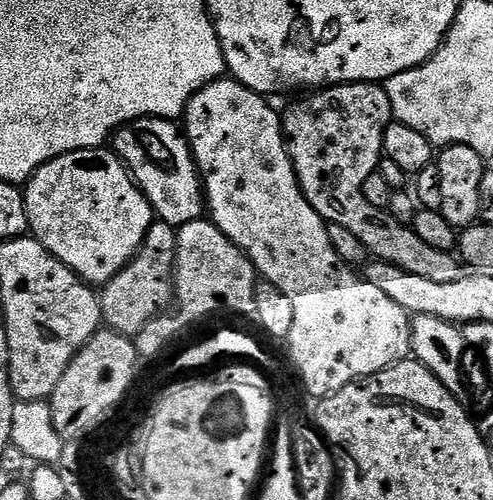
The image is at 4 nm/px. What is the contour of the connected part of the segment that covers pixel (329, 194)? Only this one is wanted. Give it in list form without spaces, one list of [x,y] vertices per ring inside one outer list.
[[[344,82],[340,86],[328,86],[307,93],[303,102],[290,106],[281,115],[282,137],[286,142],[286,152],[294,167],[294,175],[298,178],[298,187],[306,197],[308,204],[321,216],[323,223],[335,222],[342,230],[347,230],[364,249],[371,259],[387,262],[389,266],[403,270],[412,276],[418,276],[432,282],[449,282],[450,254],[445,250],[437,250],[418,239],[413,229],[395,224],[379,207],[368,204],[356,192],[356,180],[361,180],[367,174],[377,171],[378,161],[383,157],[382,110],[386,106],[386,96],[383,87],[369,82]]]

